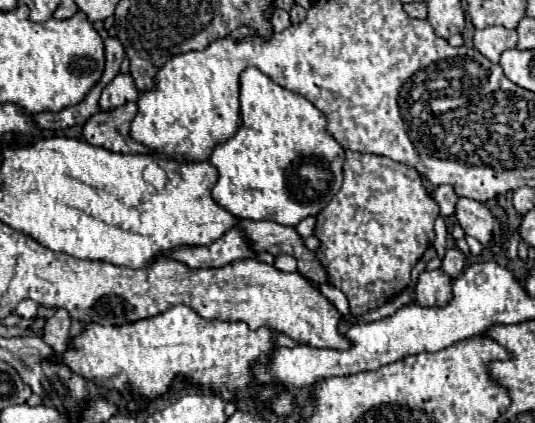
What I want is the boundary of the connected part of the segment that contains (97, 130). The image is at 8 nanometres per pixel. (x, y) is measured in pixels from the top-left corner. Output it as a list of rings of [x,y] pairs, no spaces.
[[[127,102],[125,106],[115,108],[111,112],[97,112],[87,120],[83,128],[83,136],[89,144],[101,146],[111,152],[153,154],[151,148],[131,138],[129,130],[137,112],[139,112],[137,102]]]

